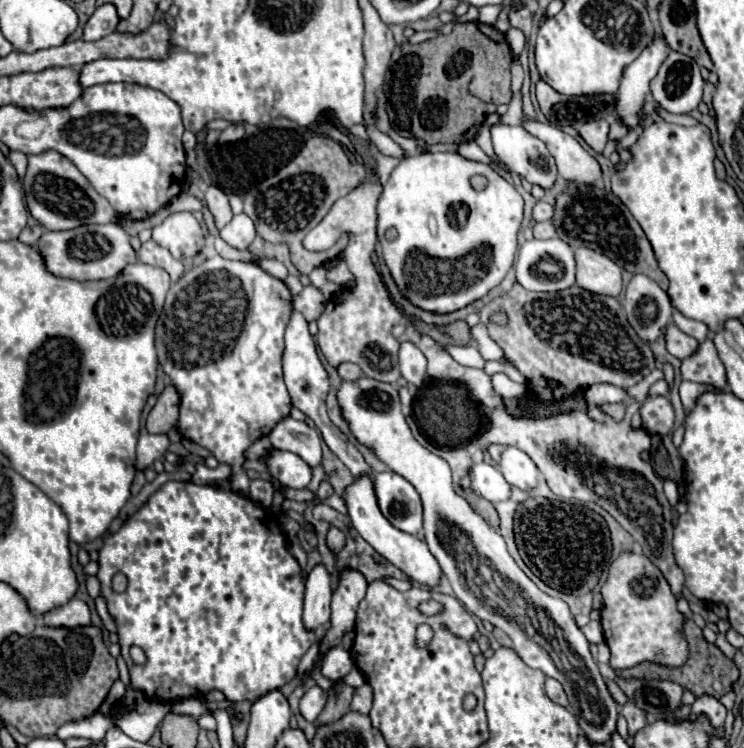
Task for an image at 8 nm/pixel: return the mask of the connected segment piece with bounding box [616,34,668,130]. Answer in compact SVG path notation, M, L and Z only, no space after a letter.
M656 36L656 40L644 48L644 52L624 68L624 78L622 84L616 92L616 118L626 126L626 128L636 128L642 120L642 108L644 102L648 100L650 92L650 82L656 78L660 64L666 60L668 46Z

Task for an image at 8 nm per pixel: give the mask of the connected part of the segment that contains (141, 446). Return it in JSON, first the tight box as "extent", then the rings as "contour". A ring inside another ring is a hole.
{"extent":[136,432,168,470],"contour":[[[144,432],[138,438],[138,450],[136,450],[136,470],[146,470],[154,464],[154,460],[160,460],[168,450],[168,436],[166,434],[150,434]]]}

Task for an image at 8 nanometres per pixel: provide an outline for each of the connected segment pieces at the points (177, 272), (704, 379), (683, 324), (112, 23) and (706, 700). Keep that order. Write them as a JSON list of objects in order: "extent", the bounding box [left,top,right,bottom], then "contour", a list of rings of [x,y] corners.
[{"extent":[138,240,184,282],"contour":[[[148,240],[148,242],[142,242],[140,250],[138,250],[138,258],[144,262],[144,264],[150,264],[150,266],[158,266],[158,268],[164,268],[172,282],[176,282],[182,274],[184,274],[184,266],[180,260],[176,260],[170,250],[162,248],[160,244],[156,244],[154,240]]]},{"extent":[682,338,728,390],"contour":[[[708,338],[696,354],[692,354],[688,360],[682,360],[682,380],[692,380],[698,384],[706,384],[718,390],[724,390],[728,386],[724,364],[718,358],[718,352],[712,344],[712,338]]]},{"extent":[672,310,710,342],"contour":[[[674,310],[672,320],[674,320],[674,324],[676,324],[684,334],[688,334],[688,336],[696,338],[698,342],[704,342],[704,340],[708,338],[708,334],[710,334],[710,330],[708,330],[708,326],[706,326],[706,324],[696,322],[696,320],[690,320],[690,318],[686,318],[684,314],[680,314],[678,310]]]},{"extent":[82,4,118,42],"contour":[[[104,4],[100,8],[96,8],[96,12],[92,14],[92,18],[86,22],[84,26],[84,36],[82,40],[86,42],[94,42],[94,40],[100,40],[102,36],[108,36],[110,32],[116,30],[116,24],[118,24],[118,14],[116,14],[116,8],[112,4]]]},{"extent":[690,696,726,732],"contour":[[[702,696],[702,698],[696,698],[696,702],[692,704],[690,715],[692,722],[696,722],[700,716],[704,716],[710,722],[710,726],[714,728],[714,732],[716,732],[724,724],[726,708],[716,698]]]}]

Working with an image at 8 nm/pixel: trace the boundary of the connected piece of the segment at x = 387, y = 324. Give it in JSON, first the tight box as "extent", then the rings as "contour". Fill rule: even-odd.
{"extent":[304,170,402,382],"contour":[[[368,170],[366,178],[350,194],[336,200],[326,218],[304,238],[308,250],[328,250],[334,246],[334,240],[340,234],[348,234],[350,242],[344,250],[344,262],[356,278],[356,286],[348,294],[338,294],[328,300],[326,310],[318,318],[318,346],[322,348],[324,358],[332,368],[338,368],[342,362],[356,364],[364,376],[380,382],[398,382],[398,340],[390,334],[394,322],[400,322],[402,314],[396,304],[390,300],[390,294],[372,264],[372,252],[376,246],[376,204],[382,194],[380,176],[376,170]]]}

